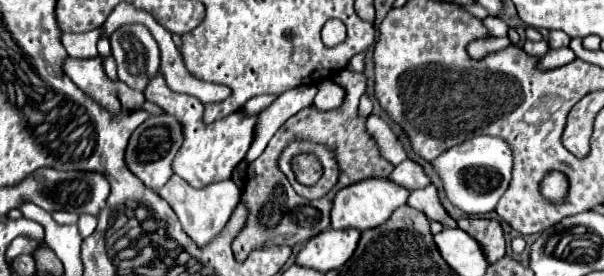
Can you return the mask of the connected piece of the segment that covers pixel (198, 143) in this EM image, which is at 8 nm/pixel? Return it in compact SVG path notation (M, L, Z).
M156 74L146 90L144 96L148 102L158 104L164 112L180 118L180 124L184 126L184 146L178 150L176 154L176 162L174 162L174 172L184 178L192 188L204 188L212 182L220 182L232 176L234 168L246 158L250 144L254 142L254 134L256 134L256 122L258 122L258 114L248 116L244 114L244 110L238 110L234 114L230 114L224 120L218 120L214 124L204 124L202 122L202 104L198 98L194 96L186 96L186 94L176 94L172 92L162 74Z

